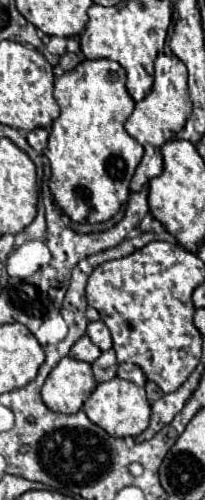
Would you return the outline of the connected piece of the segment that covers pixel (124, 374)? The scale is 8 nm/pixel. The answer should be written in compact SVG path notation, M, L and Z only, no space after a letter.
M121 363L119 365L119 373L117 373L121 379L127 379L127 381L133 381L133 383L137 383L139 387L143 387L145 385L145 375L143 375L143 371L137 367L137 365L133 365L133 363Z

